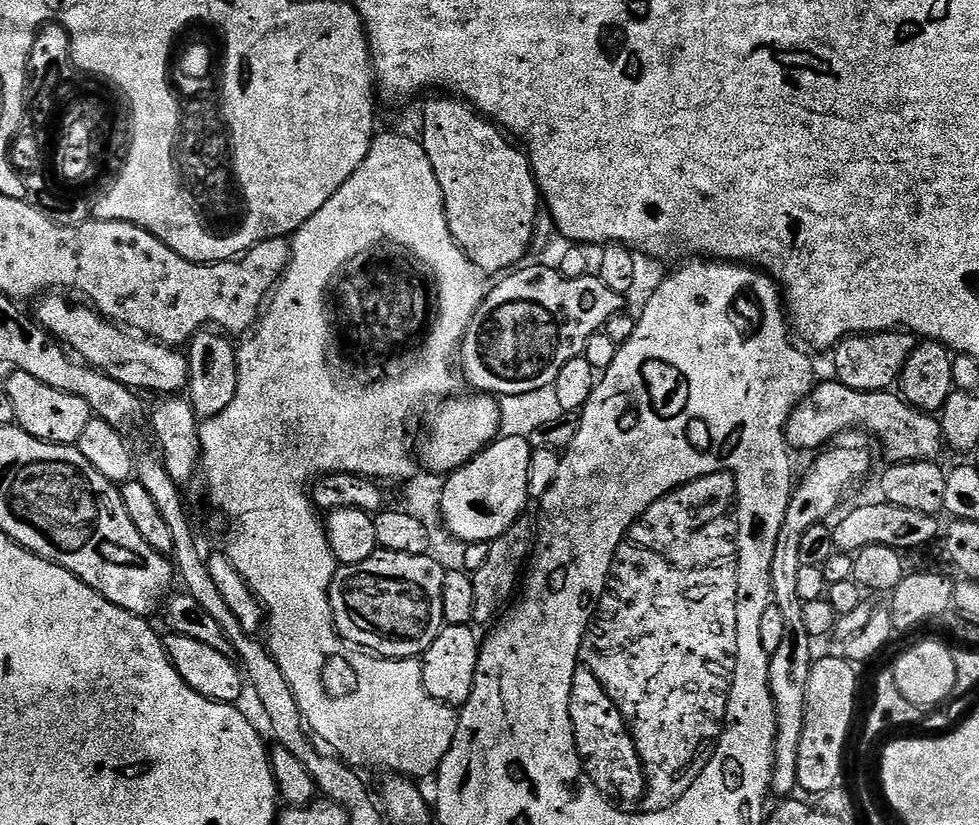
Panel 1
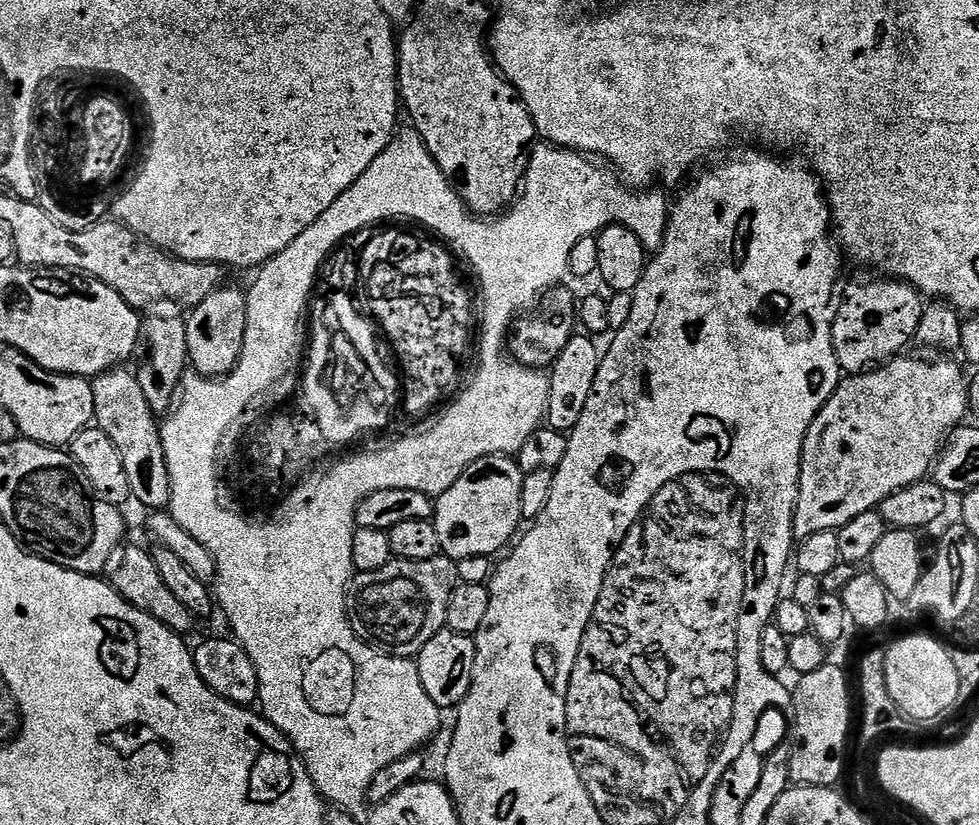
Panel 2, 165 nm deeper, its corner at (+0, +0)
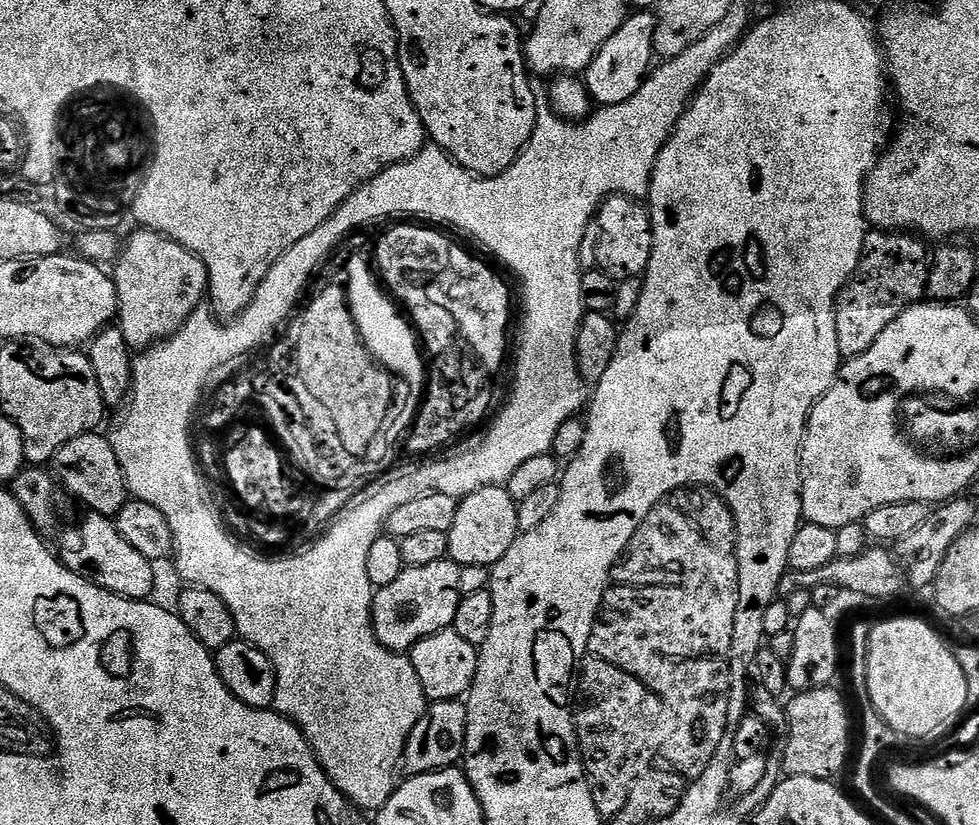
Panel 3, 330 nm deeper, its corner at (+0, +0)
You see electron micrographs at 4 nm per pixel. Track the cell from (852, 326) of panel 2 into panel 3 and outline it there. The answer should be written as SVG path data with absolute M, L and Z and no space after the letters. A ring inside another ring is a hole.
M872 230L865 235L864 255L860 257L856 272L836 297L836 333L841 357L860 356L870 350L870 346L874 346L875 340L882 335L882 330L886 330L886 326L890 326L890 322L894 322L898 314L925 299L928 291L930 252L929 249L924 249L923 242L925 243L919 235L908 230Z

